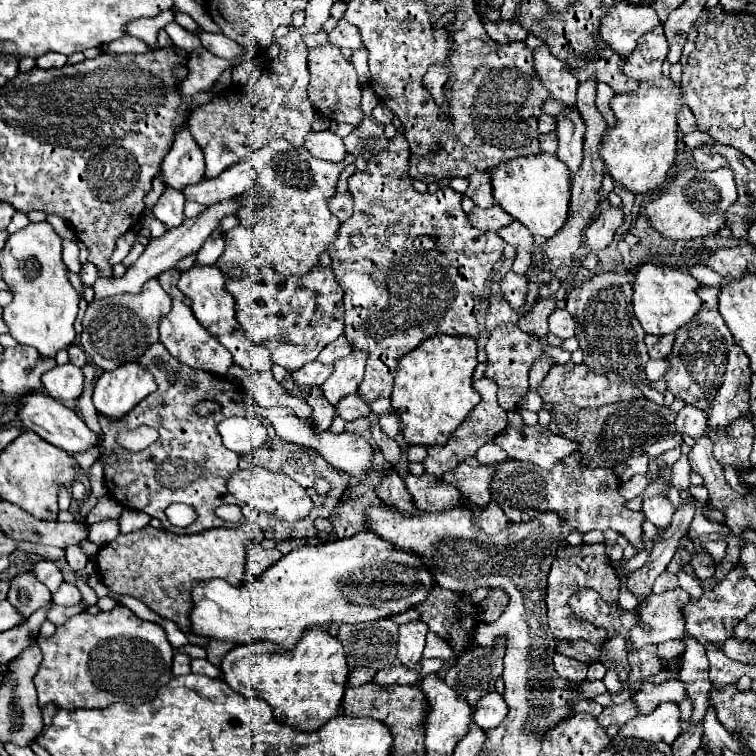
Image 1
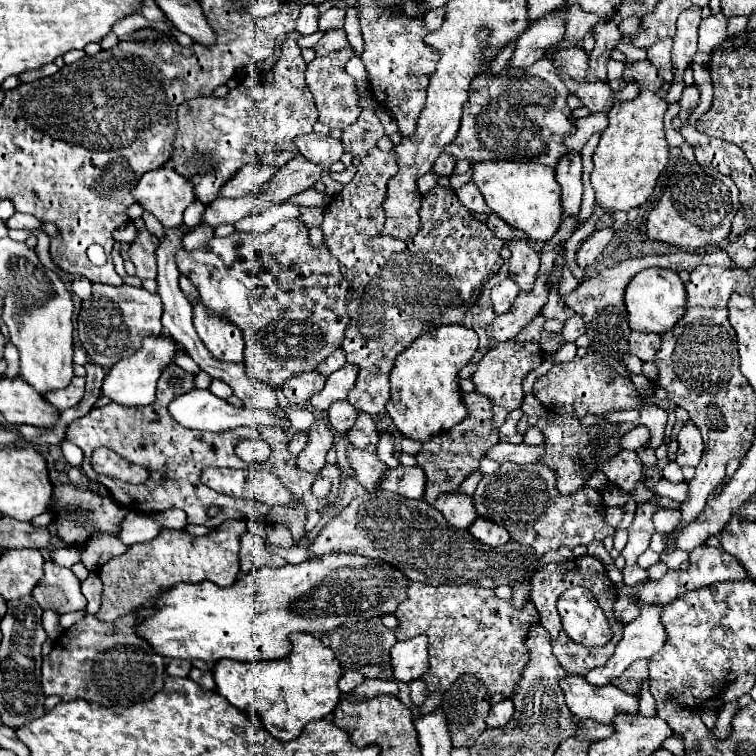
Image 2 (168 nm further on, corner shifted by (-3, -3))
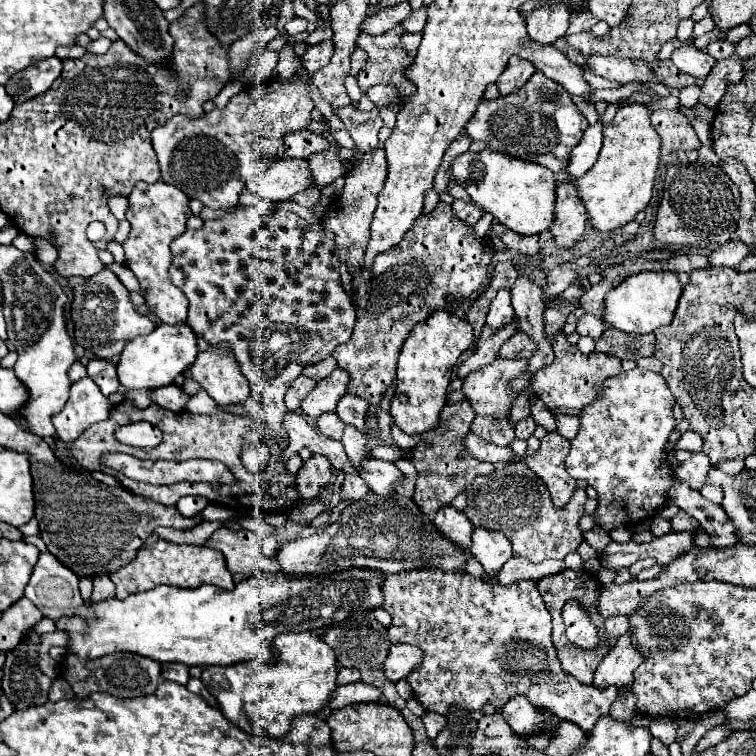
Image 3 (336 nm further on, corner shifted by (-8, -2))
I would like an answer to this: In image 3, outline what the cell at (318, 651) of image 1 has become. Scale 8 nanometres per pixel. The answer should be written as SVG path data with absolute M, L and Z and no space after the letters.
M288 632L274 638L274 658L268 664L250 660L232 666L208 666L202 670L202 682L216 698L220 712L240 730L256 736L280 738L288 732L288 724L296 714L318 714L326 708L330 694L336 690L336 656L334 650L312 632Z

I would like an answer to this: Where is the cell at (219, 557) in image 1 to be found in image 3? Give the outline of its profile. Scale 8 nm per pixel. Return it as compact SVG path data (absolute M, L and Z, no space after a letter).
M156 542L148 548L140 548L136 562L112 574L112 582L116 584L116 598L126 598L136 592L146 592L160 584L176 586L176 588L198 588L202 584L216 584L224 590L234 588L232 574L224 566L224 558L220 552L204 548L204 546L170 544L170 542Z

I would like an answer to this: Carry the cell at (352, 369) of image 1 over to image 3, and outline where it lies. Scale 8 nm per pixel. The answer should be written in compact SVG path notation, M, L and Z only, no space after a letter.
M334 370L328 378L320 380L316 388L302 400L300 408L304 414L318 418L326 412L334 412L336 402L348 392L348 374L342 370Z

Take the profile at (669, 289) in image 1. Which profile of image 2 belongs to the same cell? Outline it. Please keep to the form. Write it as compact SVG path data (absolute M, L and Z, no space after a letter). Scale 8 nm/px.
M645 269L627 285L625 307L629 313L629 327L641 333L663 333L675 327L675 323L687 311L687 291L679 275L671 269Z

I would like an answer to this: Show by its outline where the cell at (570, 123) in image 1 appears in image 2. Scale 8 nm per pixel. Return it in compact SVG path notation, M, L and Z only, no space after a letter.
M569 151L565 157L559 159L555 167L557 183L561 185L561 205L563 205L563 217L577 215L581 209L581 195L583 195L583 183L581 183L581 153Z

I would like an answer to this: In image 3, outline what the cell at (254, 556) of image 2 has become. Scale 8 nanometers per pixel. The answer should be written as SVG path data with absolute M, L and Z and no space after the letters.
M216 530L204 546L220 550L226 560L226 568L232 574L258 574L258 572L278 572L274 558L264 558L260 554L258 536L252 530Z

